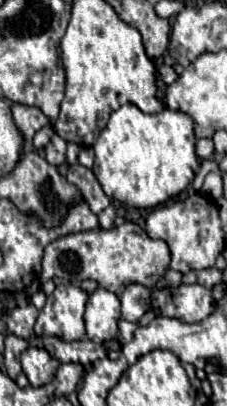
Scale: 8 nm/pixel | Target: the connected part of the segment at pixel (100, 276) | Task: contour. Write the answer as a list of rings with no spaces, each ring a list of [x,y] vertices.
[[[125,222],[111,230],[91,230],[79,234],[67,234],[53,240],[43,254],[43,272],[41,282],[51,278],[69,280],[73,284],[81,284],[83,280],[91,278],[97,280],[99,286],[105,290],[115,292],[117,296],[123,294],[127,284],[143,284],[147,288],[155,288],[165,270],[169,266],[169,248],[163,240],[153,240],[133,222]]]

